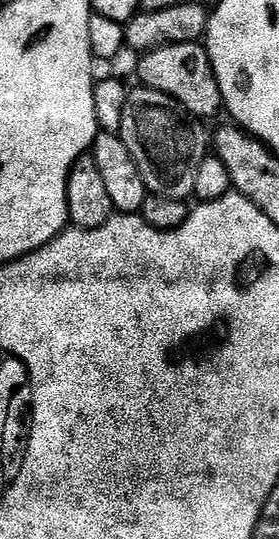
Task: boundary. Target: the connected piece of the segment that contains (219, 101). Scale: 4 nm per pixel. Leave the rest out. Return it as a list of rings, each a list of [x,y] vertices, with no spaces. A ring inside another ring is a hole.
[[[190,41],[180,45],[163,45],[142,54],[139,60],[139,77],[144,86],[172,97],[186,113],[196,119],[208,119],[223,109],[223,96],[211,66],[211,60],[202,44]]]

